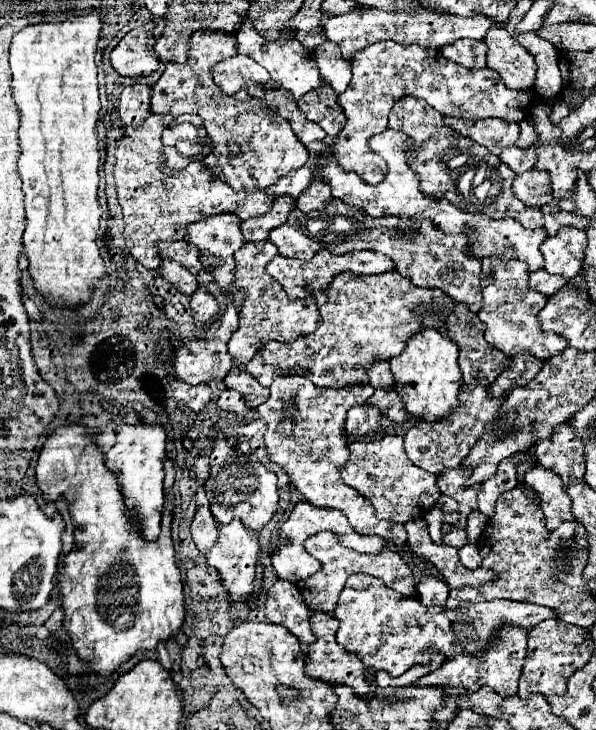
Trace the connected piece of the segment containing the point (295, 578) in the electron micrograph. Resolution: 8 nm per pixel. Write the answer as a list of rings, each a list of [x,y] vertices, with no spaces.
[[[299,502],[295,504],[295,508],[291,510],[289,518],[283,522],[281,530],[279,530],[279,544],[277,548],[273,550],[271,554],[271,566],[277,574],[279,580],[289,580],[293,584],[301,582],[301,580],[307,580],[311,574],[315,574],[319,570],[319,562],[305,550],[303,542],[317,534],[317,532],[323,532],[323,530],[329,530],[333,532],[335,536],[339,536],[339,542],[345,542],[345,546],[357,550],[357,552],[371,552],[371,554],[379,554],[381,550],[387,548],[387,540],[385,538],[379,538],[377,534],[373,536],[363,536],[359,532],[355,532],[349,524],[347,524],[347,518],[339,512],[339,510],[325,510],[325,508],[315,508],[311,506],[309,502]]]

